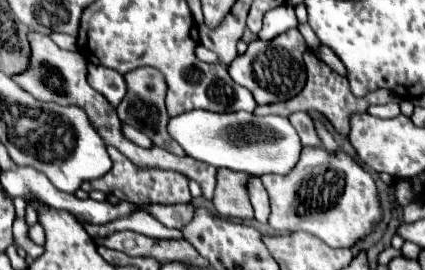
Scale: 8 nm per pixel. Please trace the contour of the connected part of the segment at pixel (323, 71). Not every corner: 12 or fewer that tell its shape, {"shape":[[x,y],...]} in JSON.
{"shape":[[305,54],[307,84],[291,100],[255,114],[317,110],[343,136],[349,118],[371,104],[401,102],[389,90],[355,98],[345,76]]}

